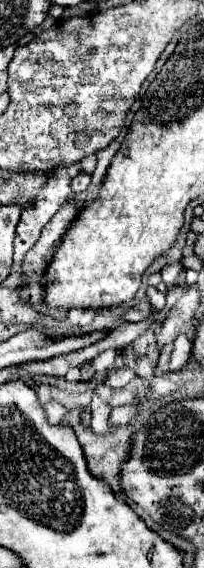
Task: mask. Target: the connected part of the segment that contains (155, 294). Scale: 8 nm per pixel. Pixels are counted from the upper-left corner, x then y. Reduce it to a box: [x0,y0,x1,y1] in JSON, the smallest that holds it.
[146,287,166,313]

